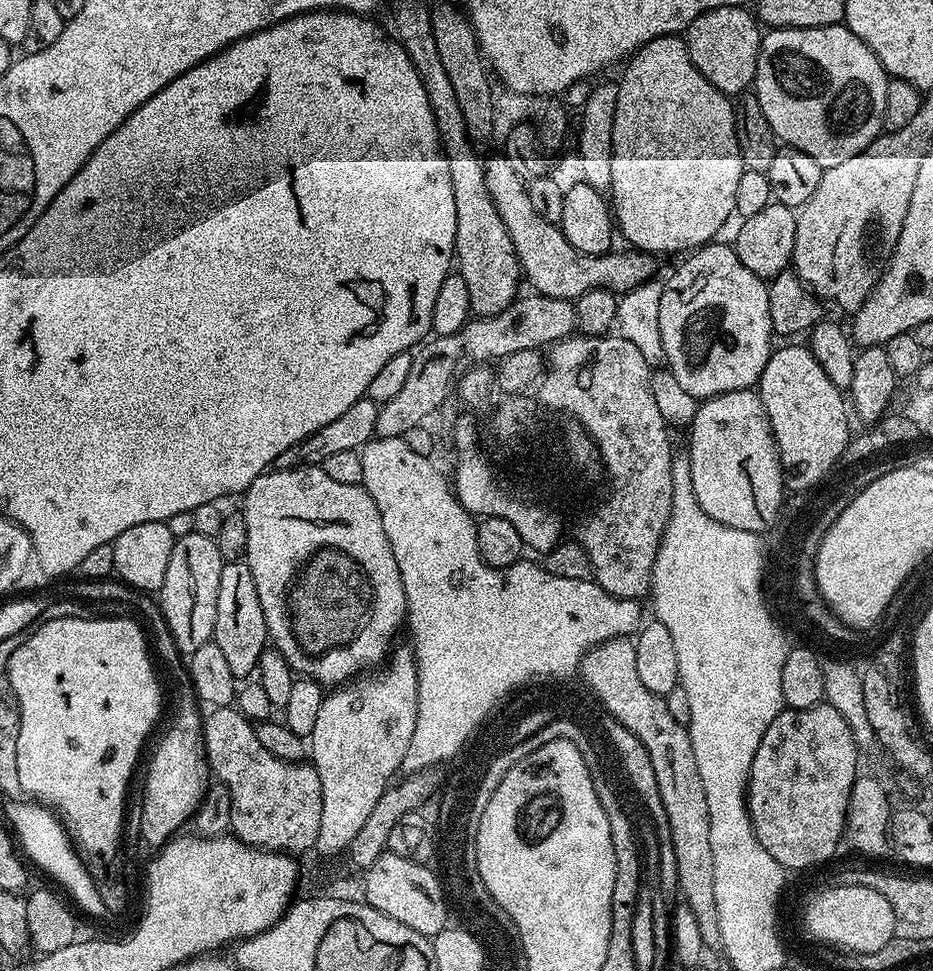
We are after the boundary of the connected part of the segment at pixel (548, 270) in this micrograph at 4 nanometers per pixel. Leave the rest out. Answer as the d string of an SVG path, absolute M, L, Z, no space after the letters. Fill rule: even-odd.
M502 154L487 158L484 173L486 190L494 200L498 218L502 218L502 223L510 234L510 242L514 242L516 257L520 260L520 271L523 279L532 283L533 293L574 302L592 288L604 288L607 292L623 294L656 276L657 257L650 252L613 250L602 256L591 256L574 250L574 246L566 242L559 224L546 222L542 214L536 213L525 181Z

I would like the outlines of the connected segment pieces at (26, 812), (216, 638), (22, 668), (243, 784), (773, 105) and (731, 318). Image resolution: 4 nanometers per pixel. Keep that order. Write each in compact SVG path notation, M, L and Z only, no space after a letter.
M24 802L9 803L12 805L8 808L8 820L12 823L13 830L11 828L11 831L14 833L19 847L20 844L24 847L25 853L23 852L23 855L29 861L32 859L46 875L53 876L68 891L69 897L67 896L67 899L77 909L80 907L88 916L105 915L106 909L102 902L102 894L98 894L98 886L94 886L94 878L88 873L87 863L82 859L81 853L74 847L65 825L43 803L20 803Z
M225 563L222 578L218 578L218 610L214 614L212 640L222 649L230 674L238 680L249 679L257 671L259 656L269 647L266 614L262 614L258 586L254 586L254 574L250 574L247 563Z
M81 614L74 618L58 618L57 620L44 620L37 623L28 632L26 642L22 642L22 646L18 646L18 650L14 650L14 658L10 658L10 666L6 675L20 703L18 778L22 781L22 790L29 797L39 798L55 809L81 853L101 852L101 854L106 854L117 851L116 828L120 830L125 827L126 803L124 804L124 795L128 792L128 779L131 778L132 771L136 768L140 747L143 746L144 739L151 734L152 727L155 726L156 719L160 716L160 684L156 681L156 672L152 669L151 658L148 657L148 650L150 654L149 641L148 644L144 641L144 632L134 621L87 620L86 616Z
M235 706L212 708L209 713L204 716L204 754L208 758L208 767L211 775L215 777L219 783L224 784L230 794L230 810L232 811L232 823L230 825L231 835L242 842L252 845L254 848L283 850L289 854L301 854L300 852L306 851L307 848L309 848L309 850L315 849L316 839L318 838L318 826L322 826L322 782L318 778L316 769L308 762L293 762L291 760L274 758L274 754L270 754L270 750L265 750L262 742L258 742L253 721L247 720Z
M843 23L821 28L774 28L765 31L760 41L754 93L777 141L785 140L789 149L810 154L825 169L862 154L881 135L889 79L880 59Z
M709 242L681 259L684 261L668 281L663 281L661 290L658 330L661 331L666 368L678 378L678 386L698 402L734 390L755 389L774 351L768 284L738 262L738 254L731 243L720 243Z

